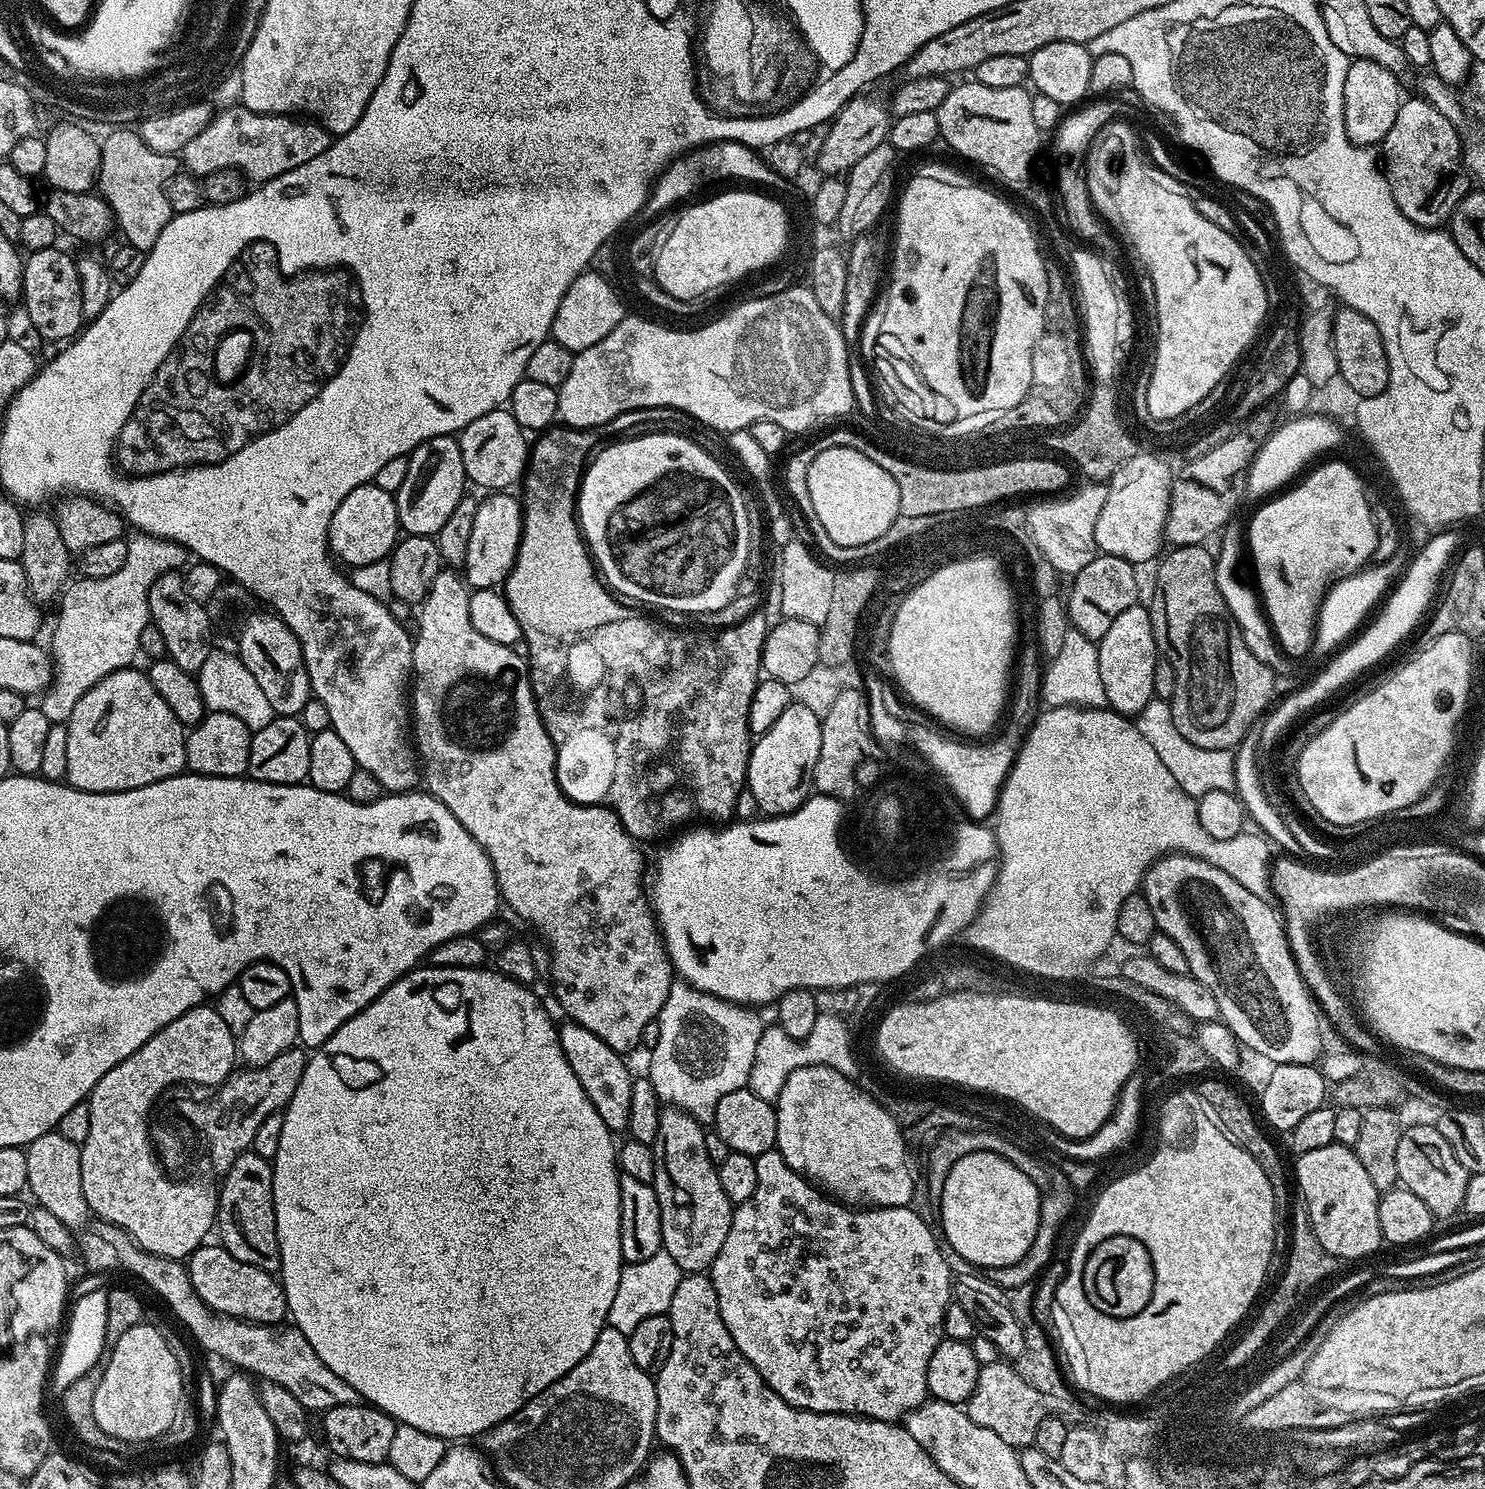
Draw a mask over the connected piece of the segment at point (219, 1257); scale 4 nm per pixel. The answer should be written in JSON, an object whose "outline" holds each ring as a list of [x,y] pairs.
{"outline":[[[205,1242],[187,1257],[188,1277],[202,1302],[219,1312],[221,1316],[232,1316],[235,1320],[246,1320],[253,1324],[276,1326],[280,1319],[288,1316],[288,1303],[284,1297],[284,1286],[273,1273],[258,1270],[258,1266],[246,1266],[238,1262],[216,1242]]]}

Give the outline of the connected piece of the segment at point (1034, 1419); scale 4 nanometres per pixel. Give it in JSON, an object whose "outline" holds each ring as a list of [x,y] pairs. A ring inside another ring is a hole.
{"outline":[[[999,1362],[981,1367],[974,1394],[968,1400],[966,1411],[970,1419],[978,1422],[978,1426],[994,1430],[994,1434],[998,1434],[1002,1442],[1014,1449],[1023,1450],[1033,1443],[1039,1423],[1053,1415],[1052,1407],[1057,1407],[1057,1404],[1049,1394],[1042,1394],[1041,1391],[1028,1386],[1011,1363]]]}

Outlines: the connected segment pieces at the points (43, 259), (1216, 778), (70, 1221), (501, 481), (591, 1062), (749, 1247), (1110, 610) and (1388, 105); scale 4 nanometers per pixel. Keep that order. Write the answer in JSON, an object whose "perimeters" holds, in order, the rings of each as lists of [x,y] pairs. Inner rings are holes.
{"perimeters":[[[[60,246],[27,253],[24,260],[22,305],[29,311],[31,321],[44,342],[71,341],[81,331],[86,320],[82,310],[82,286],[75,259],[71,255],[68,257]]],[[[1153,698],[1143,710],[1138,713],[1134,720],[1137,730],[1150,742],[1151,748],[1158,753],[1158,759],[1162,766],[1170,770],[1174,782],[1186,790],[1193,798],[1199,798],[1210,794],[1214,790],[1235,793],[1235,758],[1236,753],[1231,748],[1226,750],[1206,750],[1202,746],[1194,746],[1182,734],[1178,734],[1178,726],[1174,726],[1174,718],[1169,701]]],[[[58,1130],[47,1132],[40,1135],[25,1149],[27,1189],[32,1192],[36,1198],[35,1203],[44,1209],[48,1209],[50,1214],[58,1218],[63,1225],[67,1226],[73,1232],[79,1231],[87,1220],[90,1220],[88,1203],[82,1194],[82,1174],[81,1174],[81,1152],[78,1144],[70,1142],[68,1138],[62,1137]]],[[[503,407],[474,418],[458,434],[462,450],[462,466],[465,477],[484,490],[508,490],[511,484],[519,485],[528,467],[530,440],[524,429],[514,422],[514,418]]],[[[564,1022],[559,1025],[560,1045],[562,1054],[570,1062],[570,1070],[574,1070],[574,1078],[582,1082],[582,1090],[586,1090],[586,1098],[590,1098],[590,1103],[594,1110],[598,1110],[598,1118],[606,1122],[606,1126],[613,1134],[628,1132],[630,1122],[630,1102],[631,1088],[634,1081],[634,1073],[628,1069],[628,1064],[623,1055],[615,1052],[598,1034],[590,1034],[586,1026],[578,1026],[571,1022]]],[[[775,1150],[763,1152],[761,1156],[757,1156],[756,1165],[758,1166],[758,1190],[754,1190],[754,1195],[752,1195],[751,1198],[746,1198],[746,1202],[735,1205],[732,1214],[732,1229],[730,1230],[730,1234],[726,1234],[726,1242],[722,1242],[722,1250],[718,1250],[718,1258],[714,1258],[710,1269],[710,1279],[714,1290],[718,1294],[718,1310],[722,1314],[722,1322],[726,1322],[726,1330],[730,1330],[730,1338],[734,1338],[734,1346],[738,1346],[738,1350],[747,1358],[750,1362],[750,1366],[754,1366],[754,1370],[758,1370],[758,1374],[762,1374],[762,1378],[765,1382],[767,1382],[767,1384],[769,1384],[792,1408],[801,1408],[807,1412],[842,1412],[849,1416],[866,1416],[869,1420],[886,1420],[889,1422],[903,1421],[904,1417],[907,1416],[912,1409],[917,1408],[920,1404],[924,1403],[925,1400],[929,1399],[928,1367],[930,1366],[930,1358],[934,1358],[934,1350],[939,1346],[941,1340],[944,1339],[942,1318],[946,1314],[946,1306],[953,1303],[954,1300],[954,1272],[947,1268],[946,1261],[943,1257],[945,1249],[942,1247],[941,1241],[938,1239],[938,1236],[938,1241],[936,1241],[936,1236],[932,1233],[931,1226],[915,1212],[915,1207],[905,1206],[903,1208],[868,1208],[867,1210],[853,1210],[851,1207],[829,1198],[819,1187],[813,1186],[809,1181],[805,1180],[803,1176],[797,1174],[794,1169],[784,1161],[782,1154]]],[[[1098,554],[1080,572],[1071,577],[1072,589],[1066,595],[1067,621],[1086,638],[1099,641],[1110,630],[1110,622],[1138,603],[1138,586],[1134,583],[1134,564],[1117,556]]],[[[1353,59],[1348,66],[1344,87],[1344,125],[1353,144],[1376,146],[1386,138],[1398,115],[1402,93],[1397,73],[1378,66],[1378,62]]]]}

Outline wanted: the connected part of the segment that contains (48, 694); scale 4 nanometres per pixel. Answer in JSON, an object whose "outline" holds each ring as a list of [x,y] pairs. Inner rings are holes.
{"outline":[[[136,534],[128,540],[126,550],[126,562],[122,570],[102,578],[80,578],[80,581],[69,583],[63,593],[60,604],[60,621],[52,632],[52,644],[50,643],[50,655],[54,661],[54,675],[51,684],[44,689],[38,700],[38,707],[46,718],[53,724],[62,724],[68,721],[74,706],[78,706],[78,698],[86,694],[102,678],[106,678],[111,672],[120,668],[129,667],[132,660],[140,652],[139,639],[142,630],[150,625],[148,615],[148,599],[150,588],[163,572],[183,569],[183,564],[190,560],[187,548],[175,544],[173,540],[164,540],[161,536],[149,536]]]}

